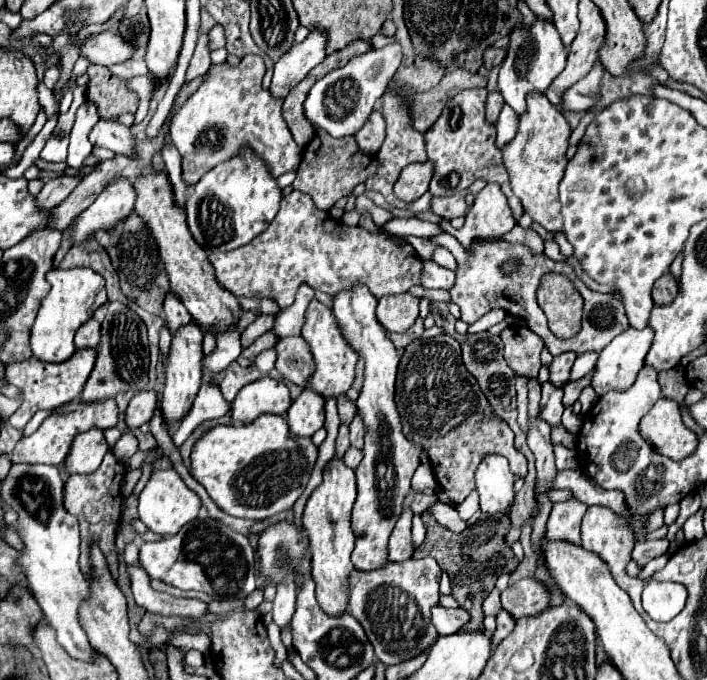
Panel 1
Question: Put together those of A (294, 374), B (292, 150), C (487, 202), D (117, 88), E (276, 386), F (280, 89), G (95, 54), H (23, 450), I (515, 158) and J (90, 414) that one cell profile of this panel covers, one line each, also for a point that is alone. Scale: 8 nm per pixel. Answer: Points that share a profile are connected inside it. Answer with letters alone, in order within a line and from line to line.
A
B
C
D
E
F
G
H J
I

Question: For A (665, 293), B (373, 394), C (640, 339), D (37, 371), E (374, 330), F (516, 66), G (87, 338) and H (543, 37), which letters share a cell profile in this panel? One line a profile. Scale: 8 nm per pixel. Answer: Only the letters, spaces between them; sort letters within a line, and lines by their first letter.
A
B E
C
D
F H
G

